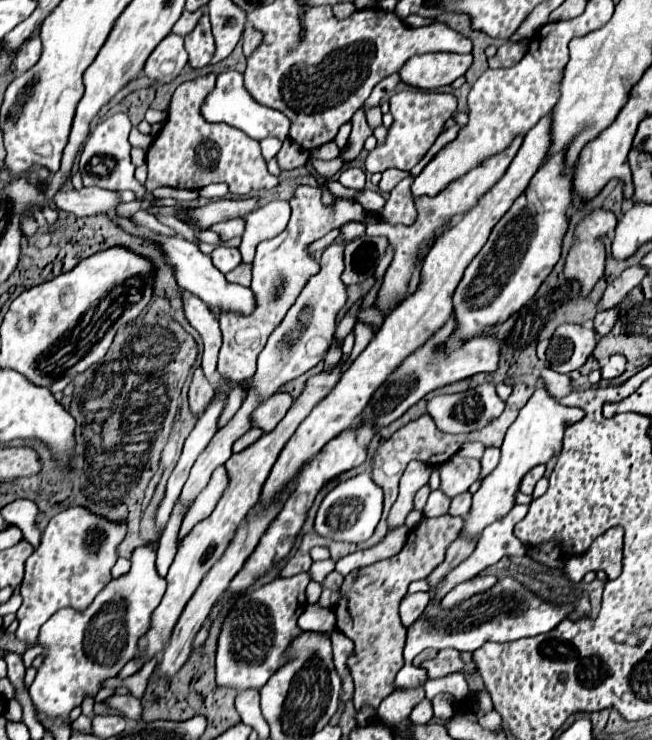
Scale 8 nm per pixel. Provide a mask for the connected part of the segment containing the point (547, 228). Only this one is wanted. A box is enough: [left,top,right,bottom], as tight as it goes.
[441,155,571,347]

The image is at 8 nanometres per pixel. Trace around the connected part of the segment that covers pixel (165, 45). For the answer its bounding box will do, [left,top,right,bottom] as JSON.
[143,33,187,83]

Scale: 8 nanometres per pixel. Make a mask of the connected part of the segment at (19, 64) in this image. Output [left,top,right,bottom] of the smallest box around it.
[15,35,41,73]

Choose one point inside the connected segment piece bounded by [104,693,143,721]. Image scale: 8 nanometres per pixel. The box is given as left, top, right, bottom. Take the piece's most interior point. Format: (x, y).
(129, 705)

